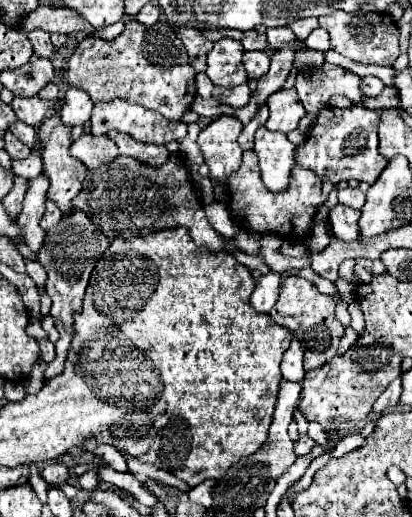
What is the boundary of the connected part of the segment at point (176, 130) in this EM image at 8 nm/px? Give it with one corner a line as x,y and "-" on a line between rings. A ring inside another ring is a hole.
111,101
111,103
99,103
93,107
91,115
91,133
93,135
107,135
111,129
131,135
135,141
141,143
153,143
153,145
167,145
171,141
181,141
187,137
187,125
183,121
167,121
159,113
151,113
143,109
141,105
131,105
127,101

